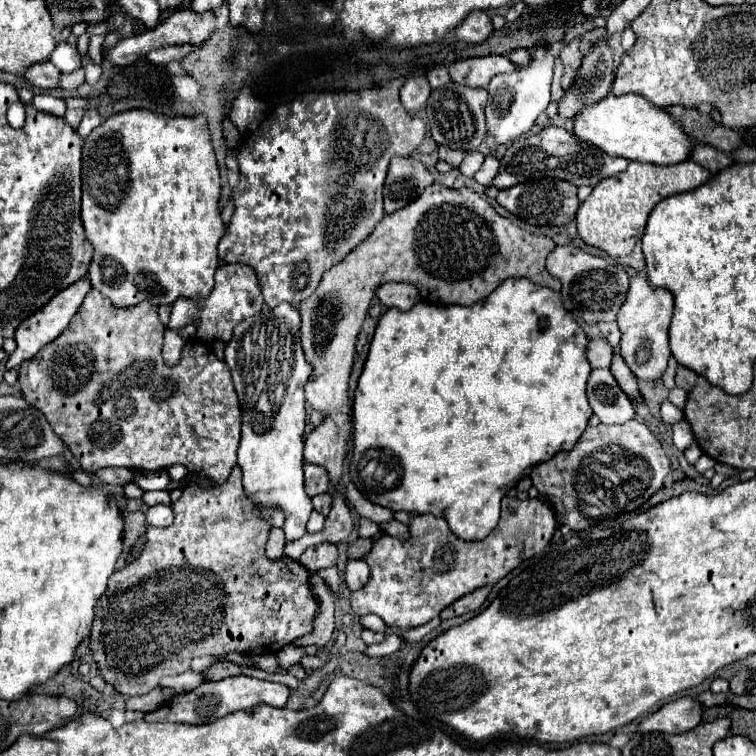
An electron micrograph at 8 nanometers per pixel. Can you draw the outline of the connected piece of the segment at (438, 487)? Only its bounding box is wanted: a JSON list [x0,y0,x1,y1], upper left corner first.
[351,277,593,541]

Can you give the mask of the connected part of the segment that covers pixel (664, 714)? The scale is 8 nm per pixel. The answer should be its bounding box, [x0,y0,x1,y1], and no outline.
[639,697,703,733]

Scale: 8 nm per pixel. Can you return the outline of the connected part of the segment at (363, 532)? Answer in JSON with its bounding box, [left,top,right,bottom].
[359,519,379,537]

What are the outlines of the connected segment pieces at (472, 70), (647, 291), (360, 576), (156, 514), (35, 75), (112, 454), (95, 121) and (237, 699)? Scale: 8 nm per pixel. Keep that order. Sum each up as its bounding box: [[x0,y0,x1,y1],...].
[[449,55,515,87],[617,273,673,381],[345,559,369,589],[145,505,173,527],[25,61,61,89],[19,289,241,485],[77,107,101,137],[145,675,289,725]]

